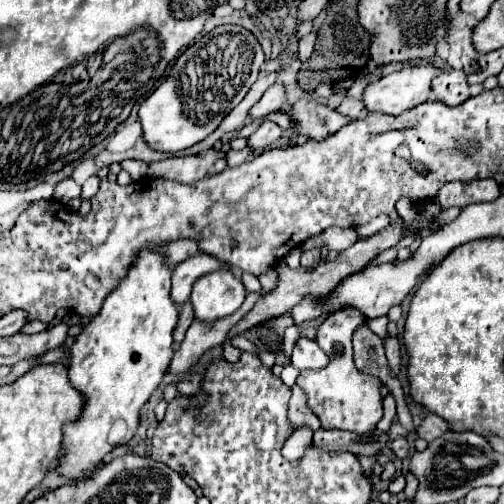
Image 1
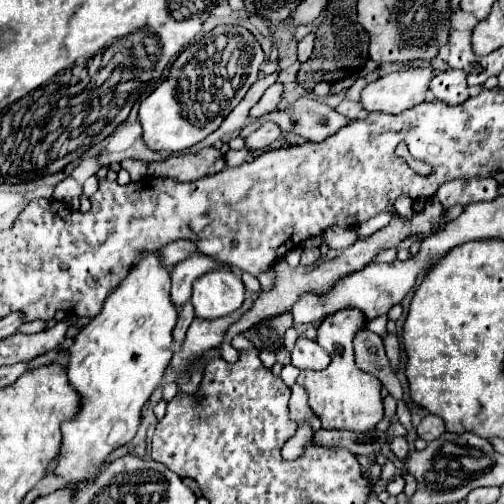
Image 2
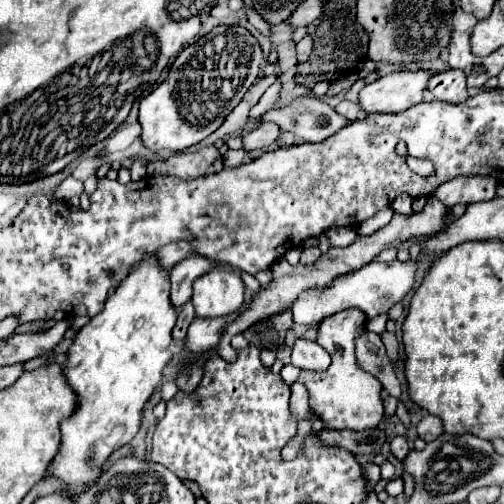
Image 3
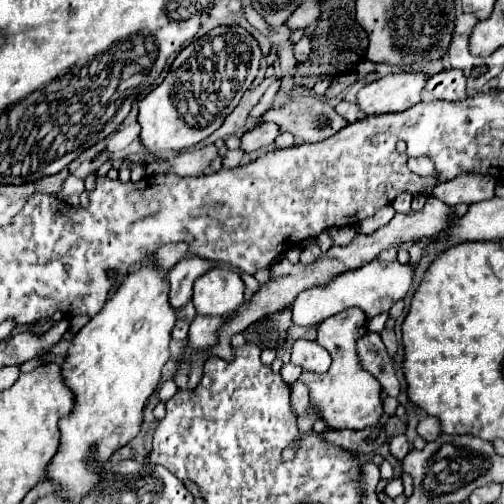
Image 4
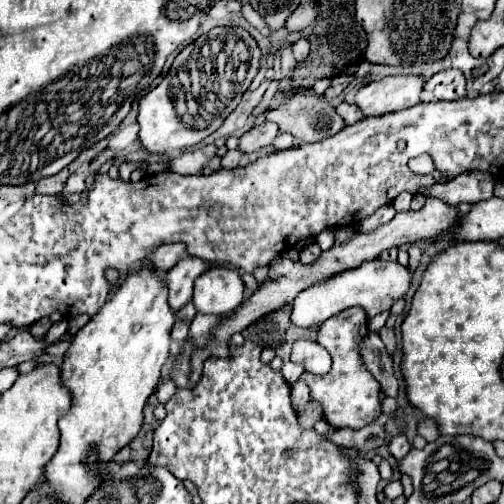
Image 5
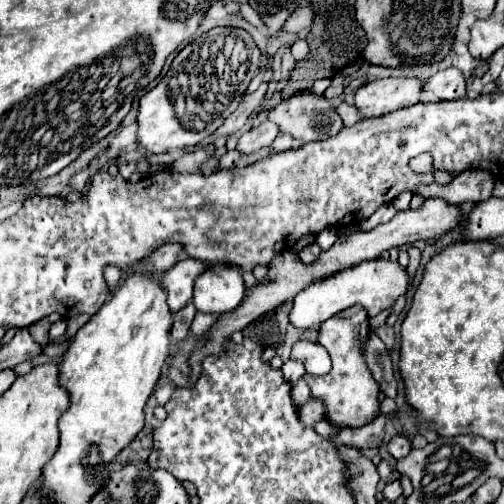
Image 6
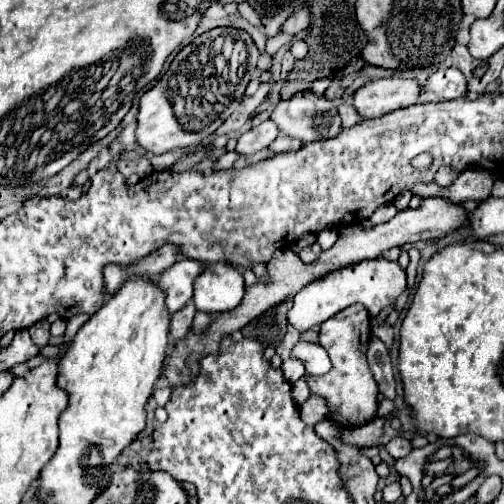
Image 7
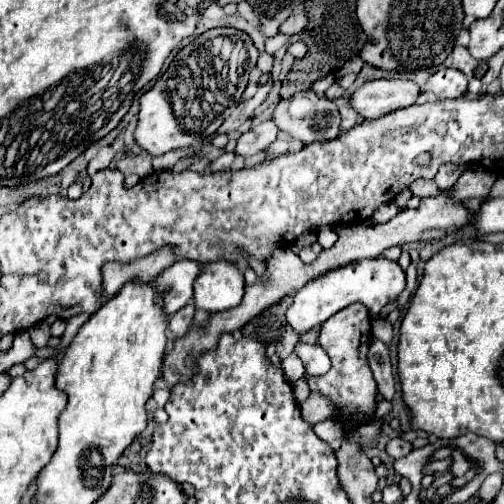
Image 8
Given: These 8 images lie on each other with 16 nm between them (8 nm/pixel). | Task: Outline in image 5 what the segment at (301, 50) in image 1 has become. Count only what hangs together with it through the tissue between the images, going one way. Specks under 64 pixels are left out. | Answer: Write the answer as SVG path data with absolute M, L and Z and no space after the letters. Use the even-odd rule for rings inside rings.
M300 38L300 40L292 46L292 50L294 50L294 58L296 58L298 62L304 62L304 60L308 58L308 52L310 52L310 42L308 42L308 38Z

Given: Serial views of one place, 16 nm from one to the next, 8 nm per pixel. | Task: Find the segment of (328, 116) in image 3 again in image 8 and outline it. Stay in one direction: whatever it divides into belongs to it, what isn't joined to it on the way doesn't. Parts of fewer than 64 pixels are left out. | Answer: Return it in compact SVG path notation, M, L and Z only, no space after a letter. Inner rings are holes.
M312 90L296 92L292 98L280 100L272 120L282 132L306 144L332 140L340 134L340 114L336 104L316 96Z

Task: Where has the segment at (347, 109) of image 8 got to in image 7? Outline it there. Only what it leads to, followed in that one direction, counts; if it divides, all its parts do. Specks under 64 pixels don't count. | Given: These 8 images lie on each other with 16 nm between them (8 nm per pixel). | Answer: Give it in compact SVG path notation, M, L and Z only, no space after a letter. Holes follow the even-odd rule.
M340 104L340 106L338 106L338 114L340 114L340 118L342 118L344 128L346 128L346 126L350 128L350 126L354 126L356 122L362 120L362 116L354 110L352 104Z

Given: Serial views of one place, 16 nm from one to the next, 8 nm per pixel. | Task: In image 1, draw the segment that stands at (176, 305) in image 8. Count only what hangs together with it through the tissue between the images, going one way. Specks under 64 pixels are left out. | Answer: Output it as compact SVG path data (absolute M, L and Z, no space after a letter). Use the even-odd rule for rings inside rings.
M198 252L196 256L180 262L172 274L172 300L176 300L176 304L186 302L196 278L208 272L218 272L222 268L226 268L226 262L204 252Z

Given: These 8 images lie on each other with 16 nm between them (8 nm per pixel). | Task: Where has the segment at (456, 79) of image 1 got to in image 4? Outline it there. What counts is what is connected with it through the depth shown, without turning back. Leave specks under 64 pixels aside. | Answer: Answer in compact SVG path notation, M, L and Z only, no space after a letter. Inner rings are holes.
M454 68L434 74L428 80L426 90L430 90L436 100L446 100L446 102L462 102L468 98L464 72L454 70Z

